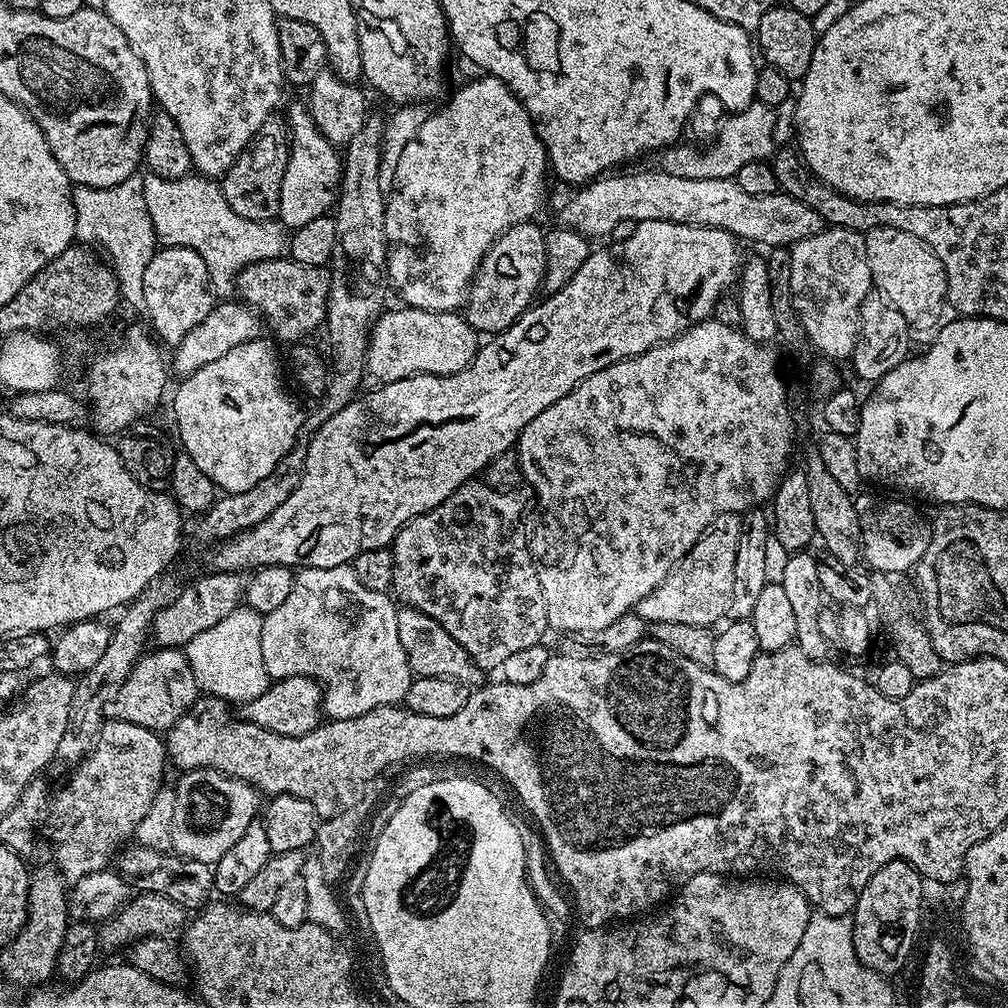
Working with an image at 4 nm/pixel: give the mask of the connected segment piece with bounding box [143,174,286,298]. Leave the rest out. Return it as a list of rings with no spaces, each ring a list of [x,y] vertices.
[[[202,174],[174,180],[145,175],[143,194],[157,241],[163,247],[192,249],[202,254],[209,283],[219,297],[228,298],[235,293],[236,276],[246,265],[275,260],[285,247],[286,230],[281,221],[243,219],[226,202],[223,187]]]

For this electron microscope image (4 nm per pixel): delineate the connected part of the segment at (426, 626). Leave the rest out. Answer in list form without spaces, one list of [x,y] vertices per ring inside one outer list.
[[[407,606],[397,607],[396,617],[398,642],[402,642],[402,650],[406,650],[406,662],[413,677],[450,678],[469,686],[480,686],[485,683],[485,669],[472,659],[471,654],[441,624],[434,622],[434,618]]]

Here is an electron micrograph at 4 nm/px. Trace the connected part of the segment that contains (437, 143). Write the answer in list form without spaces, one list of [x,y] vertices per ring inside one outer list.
[[[487,74],[477,75],[477,80],[464,84],[437,112],[433,111],[422,122],[418,134],[410,142],[406,142],[406,150],[395,162],[392,180],[396,183],[396,189],[391,189],[384,205],[386,214],[386,238],[388,239],[388,278],[393,289],[400,291],[400,296],[405,305],[410,308],[421,308],[431,312],[455,312],[465,303],[468,286],[476,277],[478,266],[482,258],[488,253],[488,248],[493,242],[516,224],[527,224],[533,219],[532,216],[540,208],[540,199],[544,196],[544,171],[550,168],[548,153],[544,143],[538,138],[536,124],[526,109],[520,105],[517,98],[501,80]]]

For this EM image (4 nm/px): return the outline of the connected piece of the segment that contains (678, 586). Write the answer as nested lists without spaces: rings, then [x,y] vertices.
[[[735,512],[714,518],[692,549],[669,570],[664,581],[638,602],[635,612],[649,625],[658,622],[686,622],[703,628],[719,625],[728,615],[730,594],[734,594],[734,558],[738,558],[739,529],[740,516]]]

